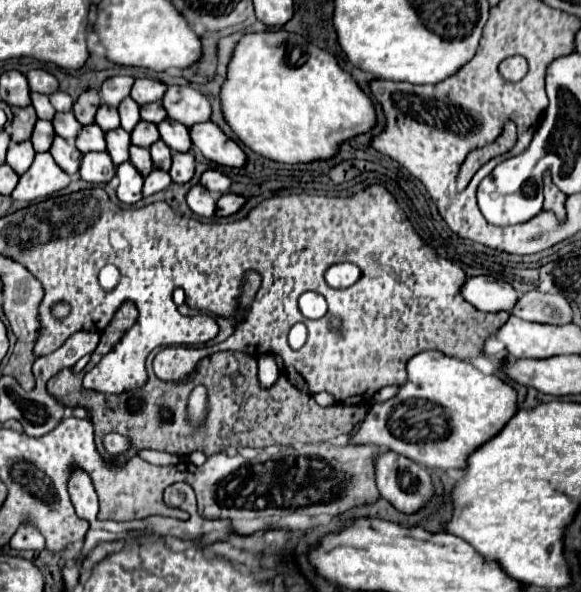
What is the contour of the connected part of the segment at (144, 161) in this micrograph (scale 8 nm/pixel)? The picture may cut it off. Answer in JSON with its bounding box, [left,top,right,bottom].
[129,145,153,177]

